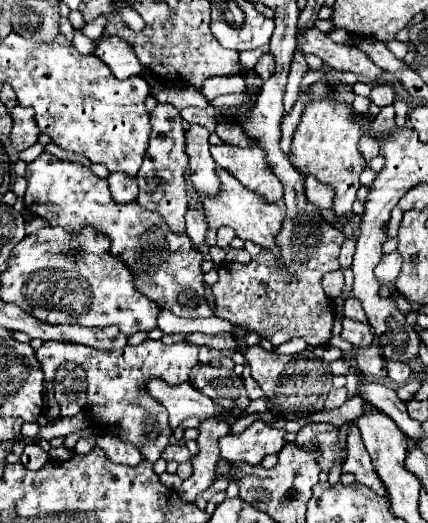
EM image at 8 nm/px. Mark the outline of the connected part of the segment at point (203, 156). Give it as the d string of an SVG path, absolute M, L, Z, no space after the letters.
M189 126L185 130L185 152L189 156L189 168L193 168L193 186L201 194L217 194L219 192L219 178L215 174L215 164L209 154L209 130L205 126Z

